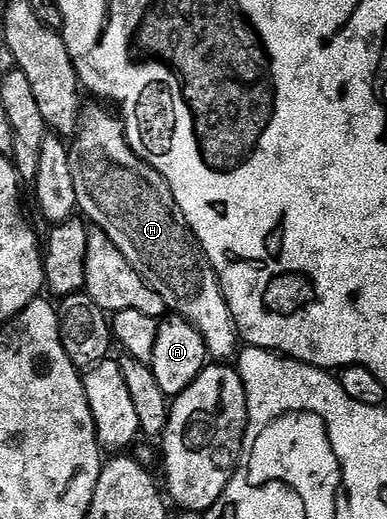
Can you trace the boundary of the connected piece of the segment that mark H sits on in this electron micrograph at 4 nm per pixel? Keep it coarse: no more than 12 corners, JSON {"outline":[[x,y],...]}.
{"outline":[[82,105],[78,211],[232,359],[237,325],[163,176]]}

